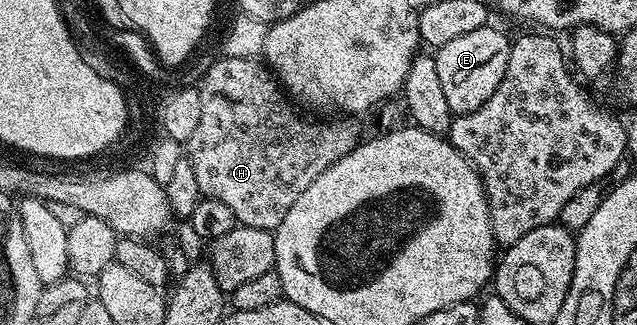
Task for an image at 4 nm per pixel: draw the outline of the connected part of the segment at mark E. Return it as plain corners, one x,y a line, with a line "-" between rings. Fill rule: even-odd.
486,25
466,33
463,37
454,37
447,41
447,45
436,48
439,82
443,85
447,105
453,110
454,115
479,109
479,105
483,105
483,101
487,101
487,97
495,93
499,81
503,81
503,73
507,73
510,42
510,36
496,31
493,25

